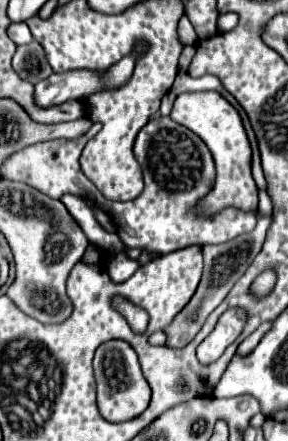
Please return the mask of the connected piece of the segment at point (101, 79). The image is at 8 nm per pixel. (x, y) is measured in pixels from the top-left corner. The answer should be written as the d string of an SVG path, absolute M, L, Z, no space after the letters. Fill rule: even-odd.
M139 41L134 51L129 55L129 58L125 56L123 60L115 62L113 66L109 66L107 70L67 70L67 72L61 72L61 74L51 74L49 78L41 80L35 84L35 102L39 106L55 106L55 104L63 104L67 100L81 100L85 102L89 96L97 94L97 92L103 92L103 90L117 90L121 86L125 86L125 82L129 82L129 78L133 76L133 70L136 60L139 56L142 56L147 51L147 43L145 41Z

